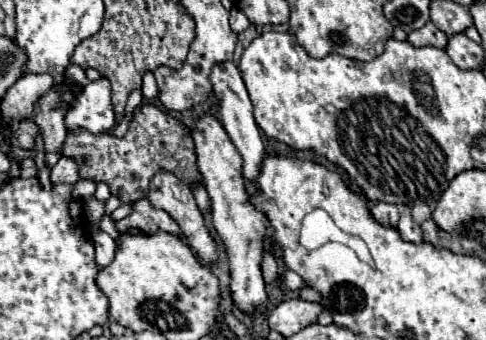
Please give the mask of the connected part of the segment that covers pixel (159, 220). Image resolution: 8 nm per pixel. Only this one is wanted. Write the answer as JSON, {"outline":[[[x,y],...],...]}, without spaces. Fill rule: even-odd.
{"outline":[[[146,197],[134,201],[132,203],[132,213],[128,217],[120,219],[116,223],[116,227],[118,227],[120,233],[124,233],[124,231],[128,231],[128,229],[134,227],[134,229],[148,231],[148,233],[152,233],[156,229],[162,229],[162,231],[172,233],[172,235],[182,235],[178,223],[166,211],[154,209]]]}

